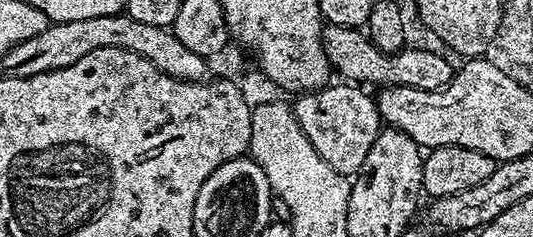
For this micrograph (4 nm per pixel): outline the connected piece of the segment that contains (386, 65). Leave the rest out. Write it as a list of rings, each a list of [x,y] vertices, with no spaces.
[[[326,23],[321,30],[321,41],[323,50],[329,59],[330,69],[336,75],[337,72],[341,75],[338,77],[349,82],[360,82],[365,86],[370,86],[369,84],[399,86],[402,84],[412,88],[435,90],[445,87],[453,79],[455,68],[454,65],[448,64],[450,61],[446,57],[408,46],[402,48],[400,52],[384,52],[372,44],[361,28],[344,28],[338,24]]]

